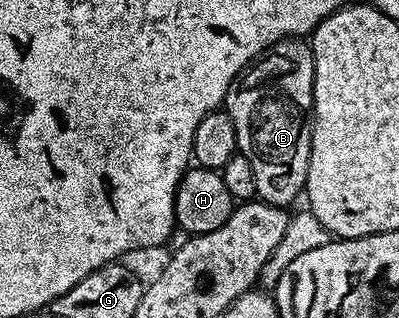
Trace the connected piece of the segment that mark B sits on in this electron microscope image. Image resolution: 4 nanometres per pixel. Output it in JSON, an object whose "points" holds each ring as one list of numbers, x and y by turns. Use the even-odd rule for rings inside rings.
{"points":[[304,39,280,40,268,52,253,61,225,95,224,111,235,122,237,150,251,162,255,170,256,199,263,204,288,209,289,203,305,191,307,166,313,133,313,50]]}

